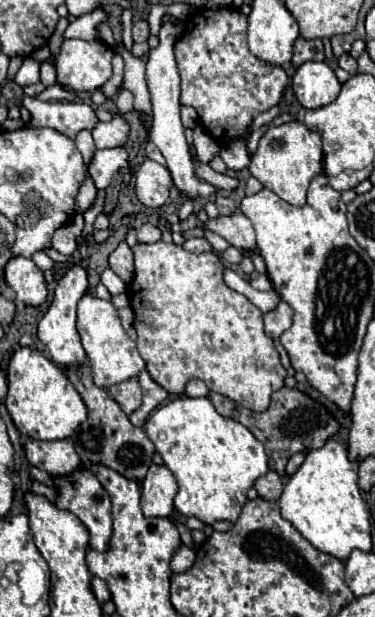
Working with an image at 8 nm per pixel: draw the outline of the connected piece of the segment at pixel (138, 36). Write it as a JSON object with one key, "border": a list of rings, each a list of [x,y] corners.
{"border":[[[145,20],[133,24],[133,42],[145,42],[147,36],[149,36],[149,26]]]}

